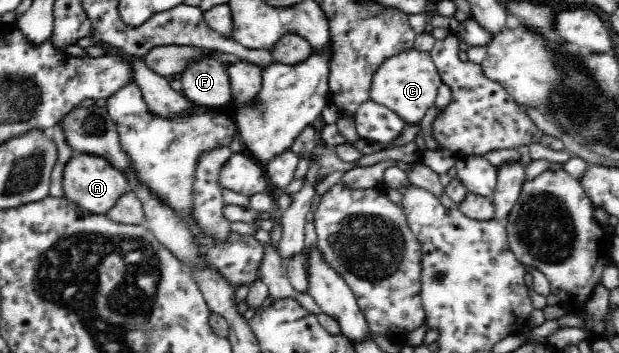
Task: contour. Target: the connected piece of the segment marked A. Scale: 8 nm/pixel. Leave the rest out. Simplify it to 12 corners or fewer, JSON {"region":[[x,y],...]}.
{"region":[[103,157],[71,158],[64,198],[106,215],[130,184]]}

